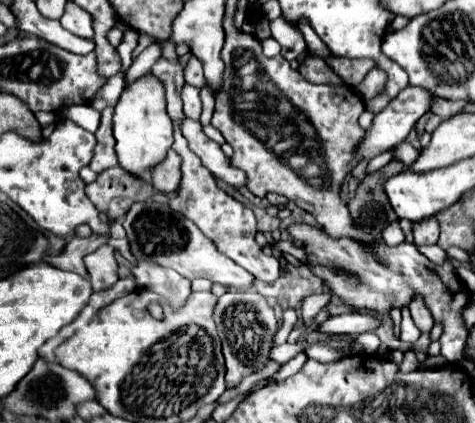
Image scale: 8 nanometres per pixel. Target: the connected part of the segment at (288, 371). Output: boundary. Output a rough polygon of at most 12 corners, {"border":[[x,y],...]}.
{"border":[[306,353],[280,365],[280,371],[268,377],[270,383],[284,381],[294,375],[304,363]]}

